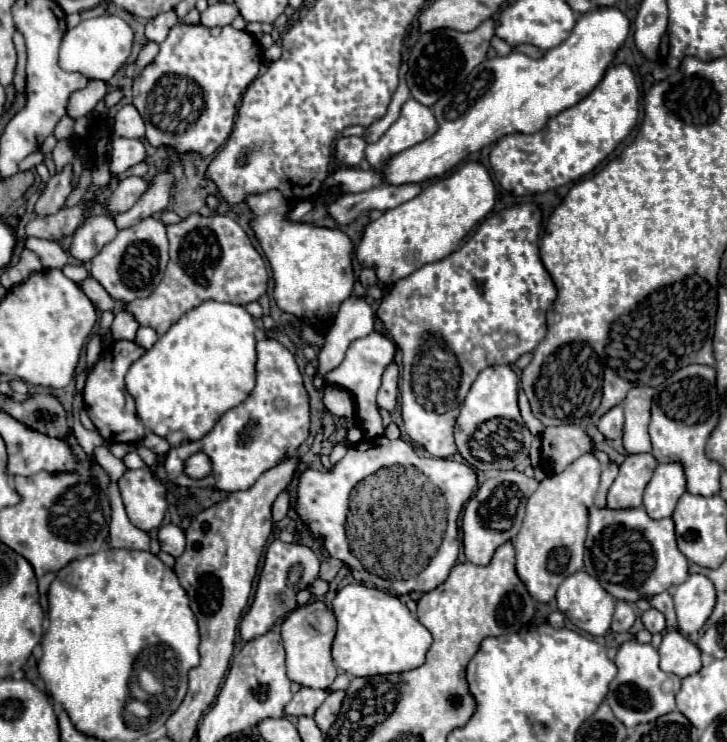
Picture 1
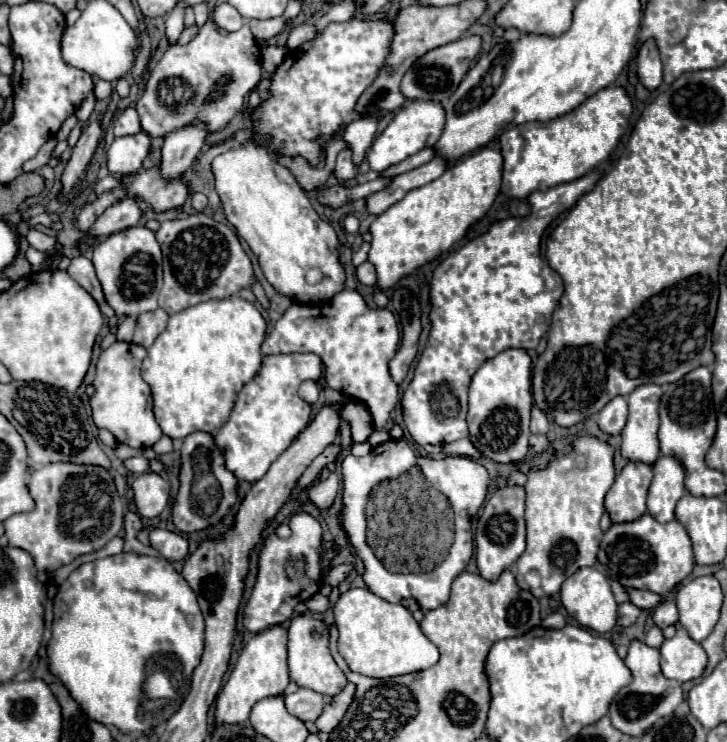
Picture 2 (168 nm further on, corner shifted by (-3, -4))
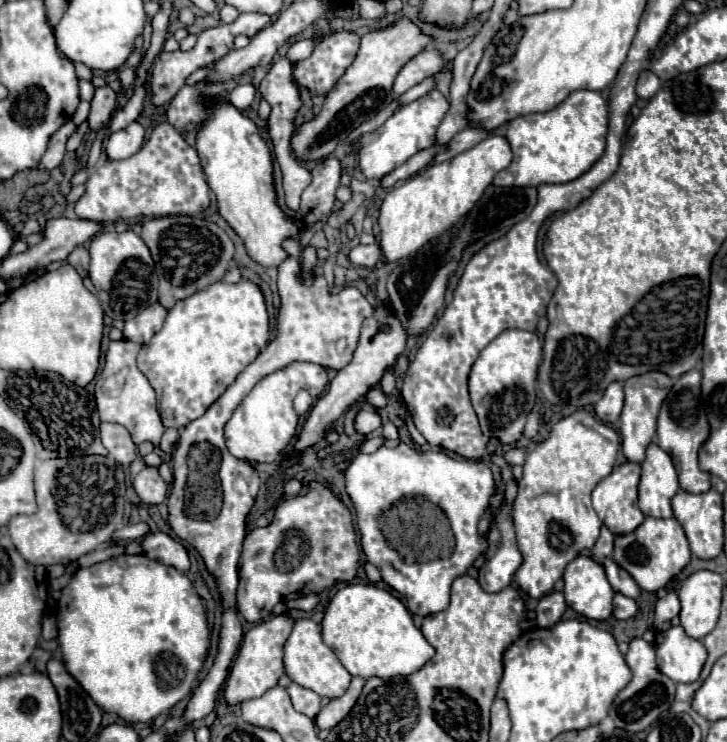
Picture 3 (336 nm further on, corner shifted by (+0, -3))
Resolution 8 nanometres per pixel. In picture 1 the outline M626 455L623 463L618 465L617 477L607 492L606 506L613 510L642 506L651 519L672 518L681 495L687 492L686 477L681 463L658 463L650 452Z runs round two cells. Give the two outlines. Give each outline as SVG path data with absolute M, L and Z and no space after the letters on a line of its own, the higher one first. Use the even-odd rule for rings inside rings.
M650 452L626 455L623 463L618 465L617 477L607 492L606 506L609 509L641 507L645 487L657 468L658 462Z
M658 463L645 487L642 507L651 519L672 518L675 506L686 492L686 477L681 463Z

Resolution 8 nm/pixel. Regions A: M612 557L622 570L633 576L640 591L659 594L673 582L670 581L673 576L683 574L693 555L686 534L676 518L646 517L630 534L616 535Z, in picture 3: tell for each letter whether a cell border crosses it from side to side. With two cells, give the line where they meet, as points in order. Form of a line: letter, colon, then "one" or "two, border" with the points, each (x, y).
A: one

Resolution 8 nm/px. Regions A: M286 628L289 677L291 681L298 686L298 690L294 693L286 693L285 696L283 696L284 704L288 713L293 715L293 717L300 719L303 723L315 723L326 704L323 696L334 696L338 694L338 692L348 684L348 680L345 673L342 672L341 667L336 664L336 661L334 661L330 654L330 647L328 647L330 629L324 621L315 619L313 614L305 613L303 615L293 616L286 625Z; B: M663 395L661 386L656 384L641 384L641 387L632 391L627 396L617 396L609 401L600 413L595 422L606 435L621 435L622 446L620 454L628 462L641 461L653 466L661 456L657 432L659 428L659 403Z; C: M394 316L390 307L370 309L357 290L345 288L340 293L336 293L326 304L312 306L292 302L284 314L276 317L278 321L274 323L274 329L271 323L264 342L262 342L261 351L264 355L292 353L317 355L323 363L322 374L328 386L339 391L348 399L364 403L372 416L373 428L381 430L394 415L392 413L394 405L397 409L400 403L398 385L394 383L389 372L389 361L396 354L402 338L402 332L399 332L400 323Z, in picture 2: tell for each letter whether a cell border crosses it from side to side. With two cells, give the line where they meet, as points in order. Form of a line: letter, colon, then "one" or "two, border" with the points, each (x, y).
A: two, border (298, 688), (310, 688), (323, 695)
B: two, border (627, 396), (628, 413), (621, 434)
C: one

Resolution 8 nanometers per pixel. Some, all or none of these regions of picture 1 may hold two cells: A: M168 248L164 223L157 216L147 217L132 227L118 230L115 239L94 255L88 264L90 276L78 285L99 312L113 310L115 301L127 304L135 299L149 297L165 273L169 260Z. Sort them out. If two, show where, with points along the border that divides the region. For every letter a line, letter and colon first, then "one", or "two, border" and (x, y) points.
A: two, border (89, 276), (92, 276), (114, 301)

